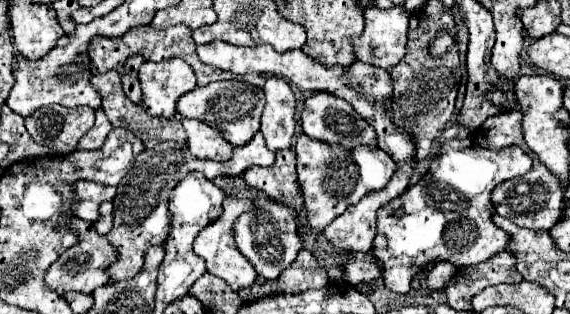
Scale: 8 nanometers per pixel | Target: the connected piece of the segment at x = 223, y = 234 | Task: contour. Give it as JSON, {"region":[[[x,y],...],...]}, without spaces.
{"region":[[[228,198],[224,200],[224,212],[220,214],[220,218],[216,222],[212,222],[208,228],[204,228],[204,232],[200,232],[194,240],[194,252],[204,258],[206,266],[208,266],[208,272],[226,280],[228,286],[232,286],[236,292],[240,288],[248,288],[256,282],[256,272],[252,268],[252,264],[244,258],[244,254],[236,248],[236,242],[234,242],[234,232],[232,232],[232,226],[234,226],[234,220],[246,212],[246,208],[250,208],[250,200],[240,200],[240,198]]]}

